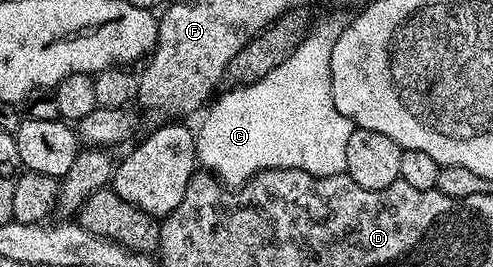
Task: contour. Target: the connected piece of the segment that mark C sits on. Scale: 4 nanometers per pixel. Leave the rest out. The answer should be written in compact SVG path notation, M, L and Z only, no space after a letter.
M322 19L317 26L315 23L309 29L308 35L304 37L302 44L298 44L298 48L294 48L293 54L269 75L263 76L256 83L229 89L229 94L221 93L207 107L208 115L200 130L195 131L199 165L205 171L215 174L229 188L243 186L249 178L262 170L301 170L313 174L315 178L345 173L346 144L350 144L354 127L349 118L342 116L342 112L334 108L330 80L330 56L341 29L342 22L338 19Z

